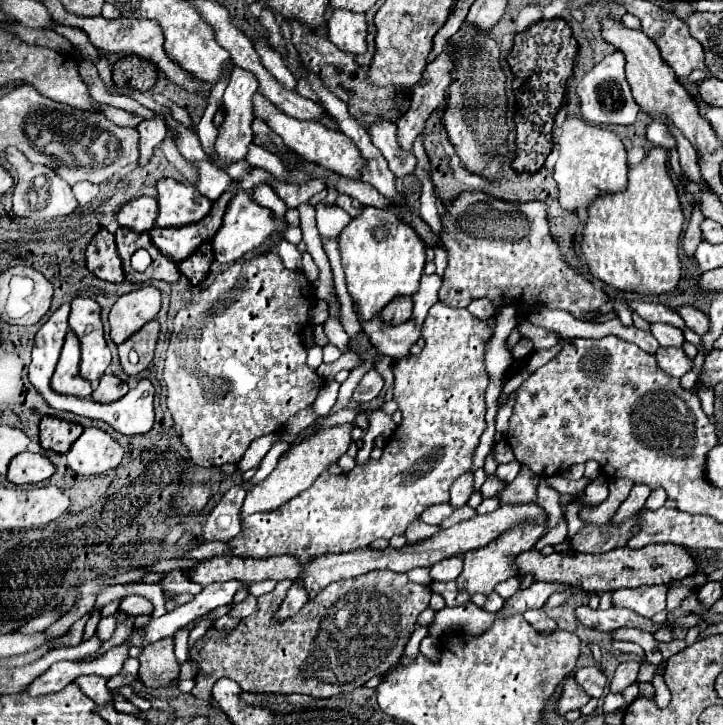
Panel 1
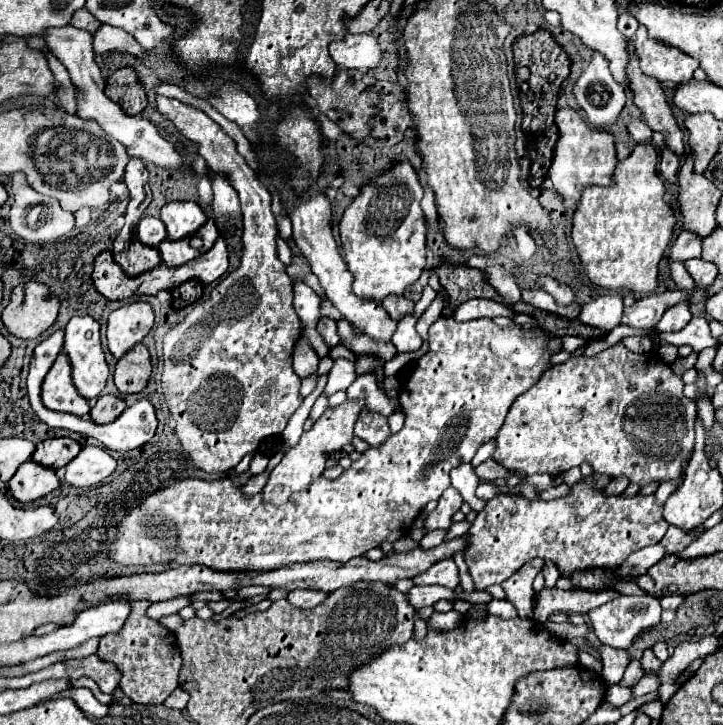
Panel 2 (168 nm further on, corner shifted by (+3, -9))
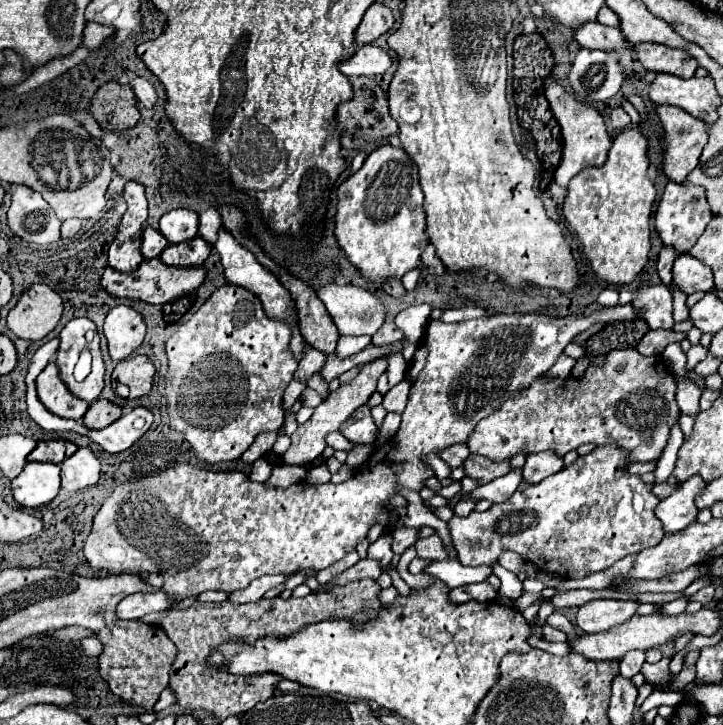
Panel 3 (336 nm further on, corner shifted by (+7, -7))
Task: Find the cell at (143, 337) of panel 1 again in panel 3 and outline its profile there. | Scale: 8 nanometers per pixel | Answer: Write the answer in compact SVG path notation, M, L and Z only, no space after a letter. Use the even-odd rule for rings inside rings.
M145 355L129 357L117 363L113 371L113 381L119 381L129 387L129 399L139 399L151 391L155 377L155 367Z

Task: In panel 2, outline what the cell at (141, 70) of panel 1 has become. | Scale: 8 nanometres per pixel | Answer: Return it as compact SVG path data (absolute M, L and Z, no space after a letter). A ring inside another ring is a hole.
M121 67L107 79L105 95L121 105L127 115L139 115L147 107L147 91L131 67Z

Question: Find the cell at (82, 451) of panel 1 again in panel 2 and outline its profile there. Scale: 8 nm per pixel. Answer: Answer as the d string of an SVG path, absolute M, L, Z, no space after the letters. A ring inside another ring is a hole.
M83 445L79 455L67 463L65 481L75 487L97 485L105 477L109 477L117 467L117 461L97 445Z

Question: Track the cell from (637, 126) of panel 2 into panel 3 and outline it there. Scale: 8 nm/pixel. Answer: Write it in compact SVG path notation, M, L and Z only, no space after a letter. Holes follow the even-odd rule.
M615 107L615 109L611 111L609 121L611 121L611 125L613 125L615 129L625 129L625 127L631 123L629 115L627 115L627 113L625 113L621 107Z

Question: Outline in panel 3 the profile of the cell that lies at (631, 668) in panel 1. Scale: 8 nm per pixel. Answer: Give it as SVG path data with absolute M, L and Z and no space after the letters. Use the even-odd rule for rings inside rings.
M629 651L629 653L621 659L621 663L619 663L621 675L627 677L627 679L631 679L633 675L637 675L637 673L641 671L643 661L645 661L645 653L641 653L641 651Z

